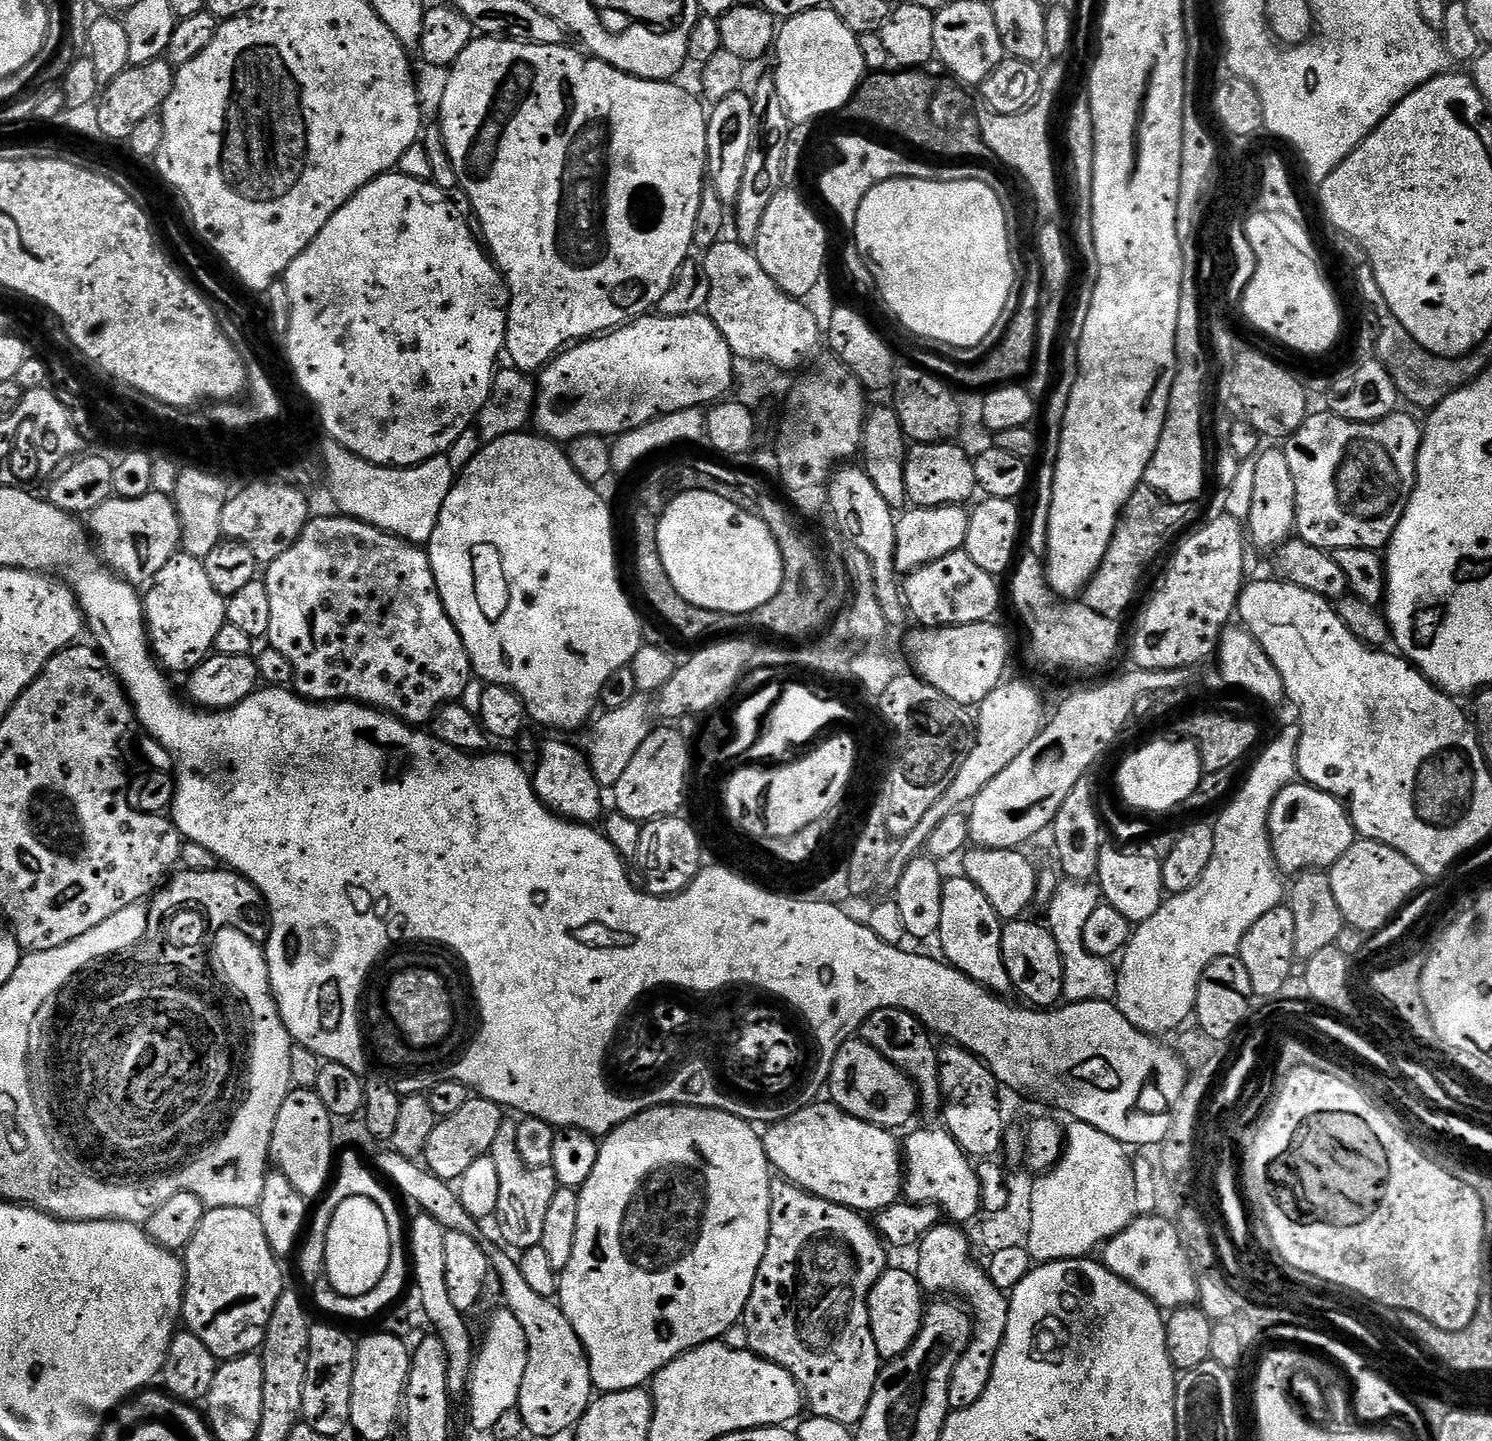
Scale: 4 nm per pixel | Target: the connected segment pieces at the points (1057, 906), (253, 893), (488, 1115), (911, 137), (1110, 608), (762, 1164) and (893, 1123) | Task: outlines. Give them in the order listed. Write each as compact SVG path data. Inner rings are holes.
M1064 880L1062 882L1048 906L1046 926L1055 939L1056 949L1062 959L1063 999L1067 1003L1092 1000L1113 1001L1117 977L1113 965L1107 959L1094 956L1083 944L1083 932L1088 917L1102 904L1099 885L1087 881Z
M215 868L210 871L181 869L151 897L150 902L150 912L154 915L168 917L174 912L199 906L210 917L211 923L216 924L215 927L238 928L255 940L259 939L260 935L265 935L266 908L263 896L248 879L228 868Z
M471 1098L460 1104L448 1117L437 1119L434 1130L430 1134L430 1142L426 1142L426 1150L422 1157L428 1171L437 1178L447 1182L459 1181L462 1174L478 1158L489 1155L494 1146L494 1137L506 1122L505 1109L493 1100Z
M880 70L865 75L852 99L848 101L846 112L854 119L864 124L873 124L924 152L933 152L936 158L989 155L988 140L985 133L984 136L980 133L980 120L968 97L967 87L947 75L931 76L924 72L928 70L892 71Z
M1141 486L1130 494L1116 520L1110 544L1100 565L1088 585L1084 587L1082 602L1092 612L1106 618L1119 621L1120 615L1132 604L1136 596L1136 587L1144 576L1144 571L1156 560L1156 555L1164 548L1164 543L1180 528L1180 523L1187 518L1189 505L1175 504L1165 499L1153 488Z
M691 1106L645 1108L633 1120L619 1124L603 1137L595 1179L608 1180L608 1208L580 1207L576 1215L576 1237L570 1262L566 1262L566 1266L558 1276L559 1308L571 1322L573 1330L577 1332L583 1351L586 1353L587 1367L596 1364L596 1378L591 1383L601 1393L621 1392L647 1385L671 1360L677 1360L699 1344L719 1341L733 1326L741 1323L755 1278L760 1272L760 1264L764 1262L764 1256L770 1245L774 1211L772 1176L774 1177L774 1172L768 1163L761 1133L749 1121L738 1118L732 1112L720 1112L716 1108Z
M853 1038L836 1051L828 1072L826 1092L827 1095L832 1095L829 1096L831 1103L837 1104L842 1111L850 1113L854 1118L865 1120L867 1124L877 1124L879 1128L897 1130L903 1124L910 1123L916 1112L916 1088L903 1074L899 1067L884 1057L868 1040Z

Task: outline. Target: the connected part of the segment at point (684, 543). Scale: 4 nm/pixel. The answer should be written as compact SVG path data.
M690 488L669 500L664 513L655 521L654 539L656 553L660 555L668 581L676 593L695 608L743 616L770 602L784 581L784 559L773 529L748 509L739 508L734 502L706 488Z

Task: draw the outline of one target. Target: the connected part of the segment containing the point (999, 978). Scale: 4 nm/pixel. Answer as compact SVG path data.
M963 874L945 879L942 894L942 922L938 933L943 959L953 968L966 974L975 984L981 984L989 992L1004 998L1013 991L1012 979L1004 965L1000 945L1002 921L990 906L986 894L974 886L974 882Z

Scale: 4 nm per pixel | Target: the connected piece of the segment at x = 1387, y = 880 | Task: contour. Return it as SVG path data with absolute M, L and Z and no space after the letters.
M1354 846L1338 858L1338 862L1330 869L1330 879L1332 881L1332 894L1338 910L1342 914L1345 925L1356 928L1361 934L1371 934L1380 931L1405 903L1412 899L1417 891L1416 883L1422 879L1422 873L1411 860L1402 852L1387 846L1372 846L1367 852L1361 846Z

